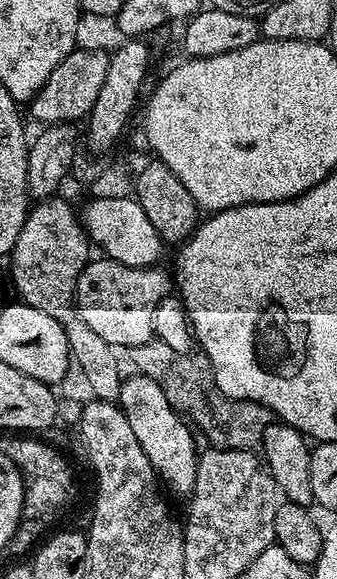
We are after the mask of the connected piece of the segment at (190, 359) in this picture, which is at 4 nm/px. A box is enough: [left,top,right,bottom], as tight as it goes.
[127,337,271,452]

